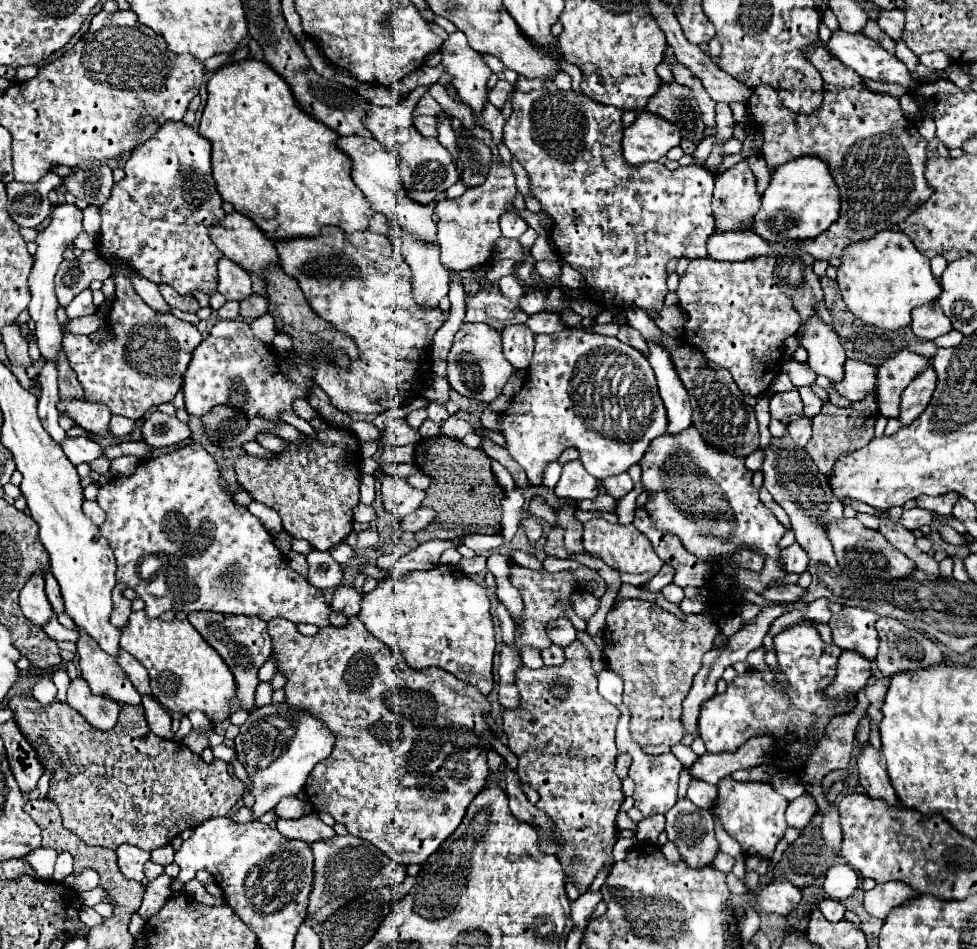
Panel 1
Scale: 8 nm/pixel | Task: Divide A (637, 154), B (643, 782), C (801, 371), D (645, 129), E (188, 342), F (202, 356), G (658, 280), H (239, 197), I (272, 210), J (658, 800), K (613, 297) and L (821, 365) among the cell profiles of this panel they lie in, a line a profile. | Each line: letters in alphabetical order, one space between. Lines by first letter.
A D
B J
C
E
F
G K
H I
L

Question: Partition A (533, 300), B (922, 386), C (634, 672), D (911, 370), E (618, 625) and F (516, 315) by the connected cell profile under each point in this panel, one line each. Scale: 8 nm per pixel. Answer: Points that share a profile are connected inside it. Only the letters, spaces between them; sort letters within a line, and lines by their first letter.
A
B
C E
D
F

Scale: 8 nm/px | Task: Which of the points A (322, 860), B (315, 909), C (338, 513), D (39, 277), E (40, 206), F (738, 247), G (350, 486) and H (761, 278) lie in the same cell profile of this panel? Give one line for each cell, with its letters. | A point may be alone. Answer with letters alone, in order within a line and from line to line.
A B
C G
D
E
F
H

